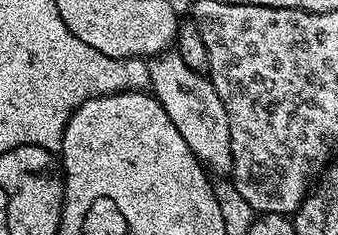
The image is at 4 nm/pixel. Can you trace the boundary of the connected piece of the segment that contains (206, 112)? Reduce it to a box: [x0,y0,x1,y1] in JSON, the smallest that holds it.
[148,52,233,176]

